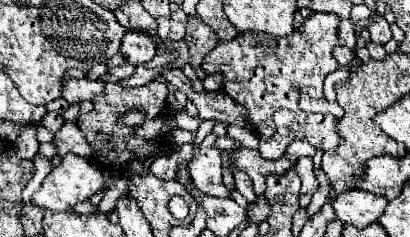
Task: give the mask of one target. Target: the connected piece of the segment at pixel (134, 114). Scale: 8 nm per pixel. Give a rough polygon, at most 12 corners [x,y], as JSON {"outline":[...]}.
{"outline":[[130,111],[120,121],[128,127],[144,123],[142,111]]}

